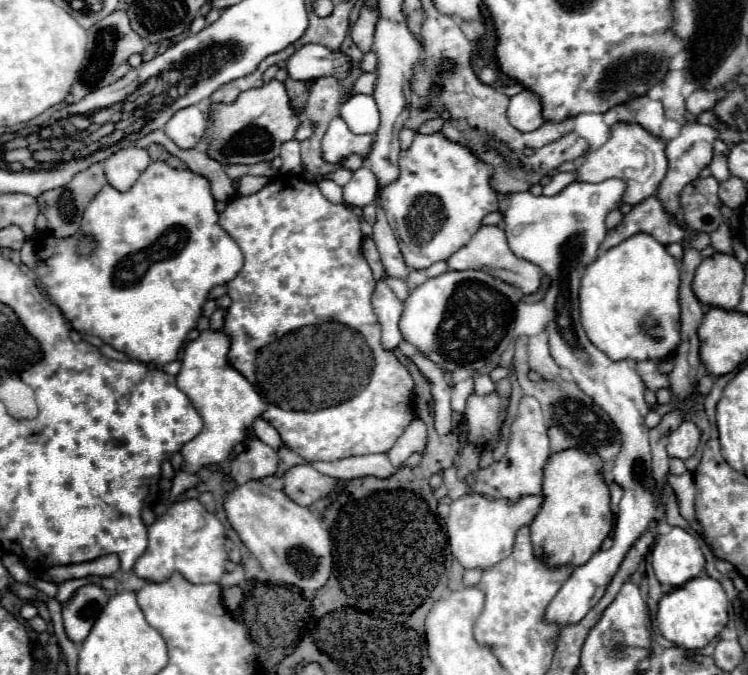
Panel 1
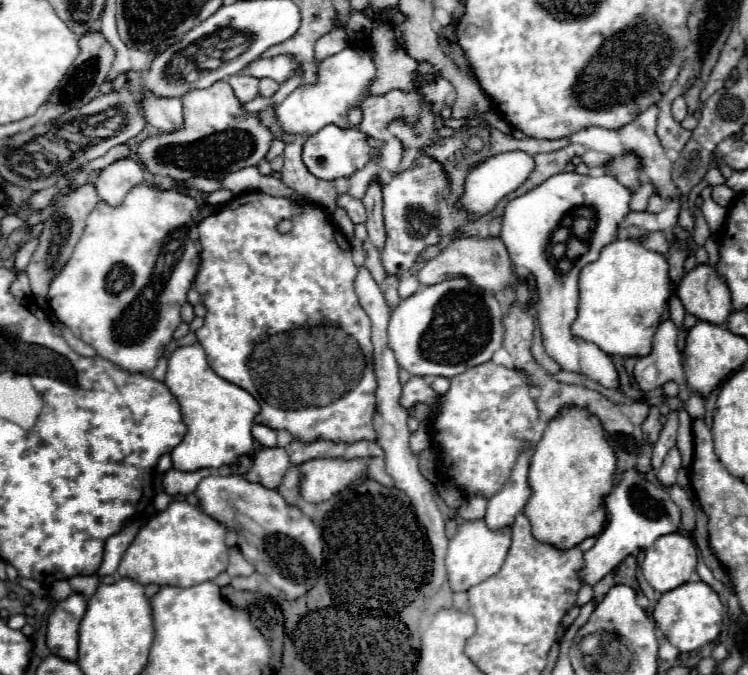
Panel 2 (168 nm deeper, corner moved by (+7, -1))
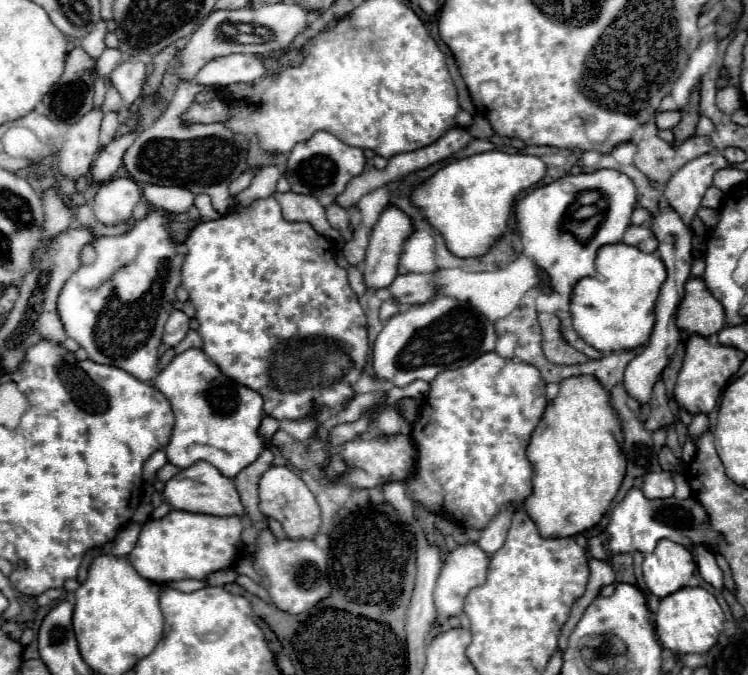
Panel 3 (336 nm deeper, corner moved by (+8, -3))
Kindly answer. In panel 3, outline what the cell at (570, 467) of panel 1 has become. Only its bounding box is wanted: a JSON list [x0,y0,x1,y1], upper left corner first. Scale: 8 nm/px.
[525,376,625,538]

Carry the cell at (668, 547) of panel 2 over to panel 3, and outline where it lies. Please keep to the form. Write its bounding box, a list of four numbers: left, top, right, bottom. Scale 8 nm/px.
[643,540,697,598]

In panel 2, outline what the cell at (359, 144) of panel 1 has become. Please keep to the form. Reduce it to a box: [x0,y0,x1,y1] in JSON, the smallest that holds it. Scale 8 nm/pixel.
[302,124,370,180]

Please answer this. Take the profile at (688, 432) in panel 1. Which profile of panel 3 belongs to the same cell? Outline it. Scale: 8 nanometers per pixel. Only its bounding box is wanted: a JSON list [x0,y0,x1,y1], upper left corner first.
[643,472,675,500]

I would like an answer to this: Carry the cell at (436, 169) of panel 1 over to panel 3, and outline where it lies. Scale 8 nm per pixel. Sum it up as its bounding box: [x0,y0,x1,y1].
[363,206,413,288]

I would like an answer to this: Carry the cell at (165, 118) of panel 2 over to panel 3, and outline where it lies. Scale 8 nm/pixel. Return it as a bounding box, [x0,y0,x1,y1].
[111,58,145,104]

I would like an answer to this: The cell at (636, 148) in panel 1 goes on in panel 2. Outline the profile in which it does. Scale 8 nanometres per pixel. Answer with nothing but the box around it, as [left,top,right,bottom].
[602,152,642,192]

